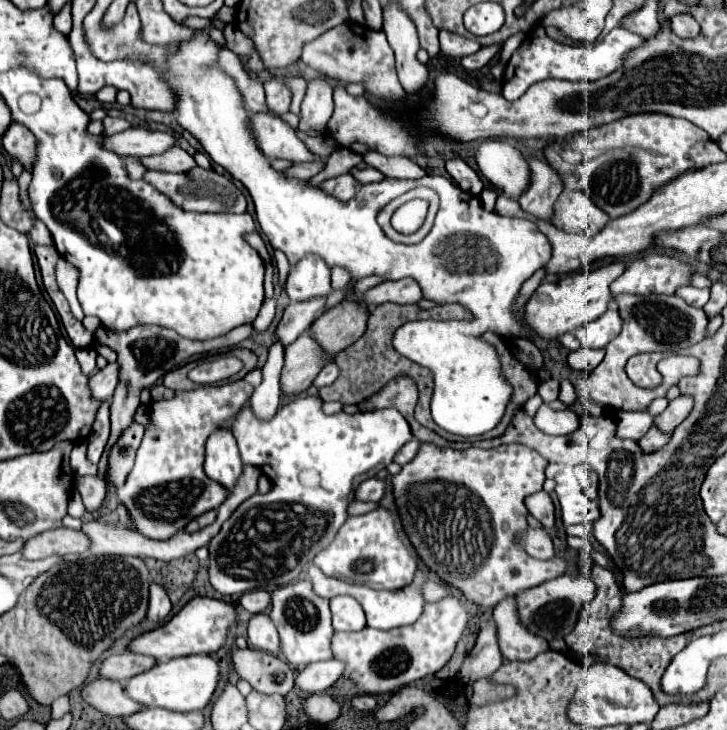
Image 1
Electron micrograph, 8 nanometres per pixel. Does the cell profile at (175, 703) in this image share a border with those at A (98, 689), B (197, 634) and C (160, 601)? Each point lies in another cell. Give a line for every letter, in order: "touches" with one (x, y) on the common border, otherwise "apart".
A: touches (132, 698)
B: touches (186, 655)
C: apart

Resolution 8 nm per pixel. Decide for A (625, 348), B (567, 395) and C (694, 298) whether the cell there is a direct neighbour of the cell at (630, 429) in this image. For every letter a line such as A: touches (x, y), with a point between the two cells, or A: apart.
A: touches (631, 410)
B: apart
C: apart

